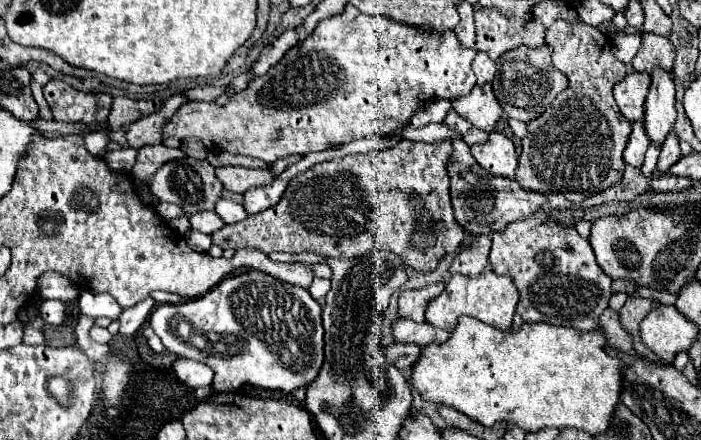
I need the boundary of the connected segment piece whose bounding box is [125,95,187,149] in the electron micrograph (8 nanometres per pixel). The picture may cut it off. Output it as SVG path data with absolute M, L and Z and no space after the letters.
M173 95L169 97L163 107L157 113L147 115L145 119L135 121L133 125L127 127L125 139L127 139L127 147L139 149L143 145L153 145L153 143L161 143L161 133L163 133L163 125L167 123L167 119L185 103L187 99L181 95Z

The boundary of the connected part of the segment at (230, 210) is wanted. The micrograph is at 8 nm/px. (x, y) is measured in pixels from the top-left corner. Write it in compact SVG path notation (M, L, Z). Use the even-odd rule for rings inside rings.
M219 199L219 201L215 203L215 213L221 217L221 221L223 221L225 225L239 223L239 221L243 221L243 219L247 217L245 209L243 209L239 203L229 201L229 199Z

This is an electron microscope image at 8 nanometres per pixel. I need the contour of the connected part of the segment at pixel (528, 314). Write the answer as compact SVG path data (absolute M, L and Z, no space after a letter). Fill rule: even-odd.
M539 209L531 217L523 221L509 223L505 231L493 233L493 245L489 253L491 271L497 275L511 275L517 289L519 289L519 303L517 313L527 323L551 323L551 325L565 325L575 327L581 331L595 331L599 329L599 317L609 307L611 297L611 277L603 275L601 267L595 261L595 255L591 251L591 245L587 239L579 237L573 225L563 225L549 217L547 211Z

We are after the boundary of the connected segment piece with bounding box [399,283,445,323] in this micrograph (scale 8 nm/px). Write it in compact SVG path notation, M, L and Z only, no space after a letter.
M437 283L437 285L429 285L423 289L415 289L415 291L403 291L399 295L399 317L423 323L425 305L429 303L429 299L435 299L443 291L443 287L445 283Z

